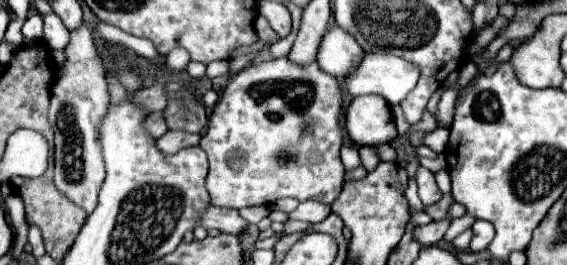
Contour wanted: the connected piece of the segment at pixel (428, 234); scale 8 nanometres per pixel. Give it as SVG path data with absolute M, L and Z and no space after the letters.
M438 220L438 222L430 222L426 226L414 228L414 238L422 244L422 246L434 246L444 238L444 232L448 230L450 220Z

